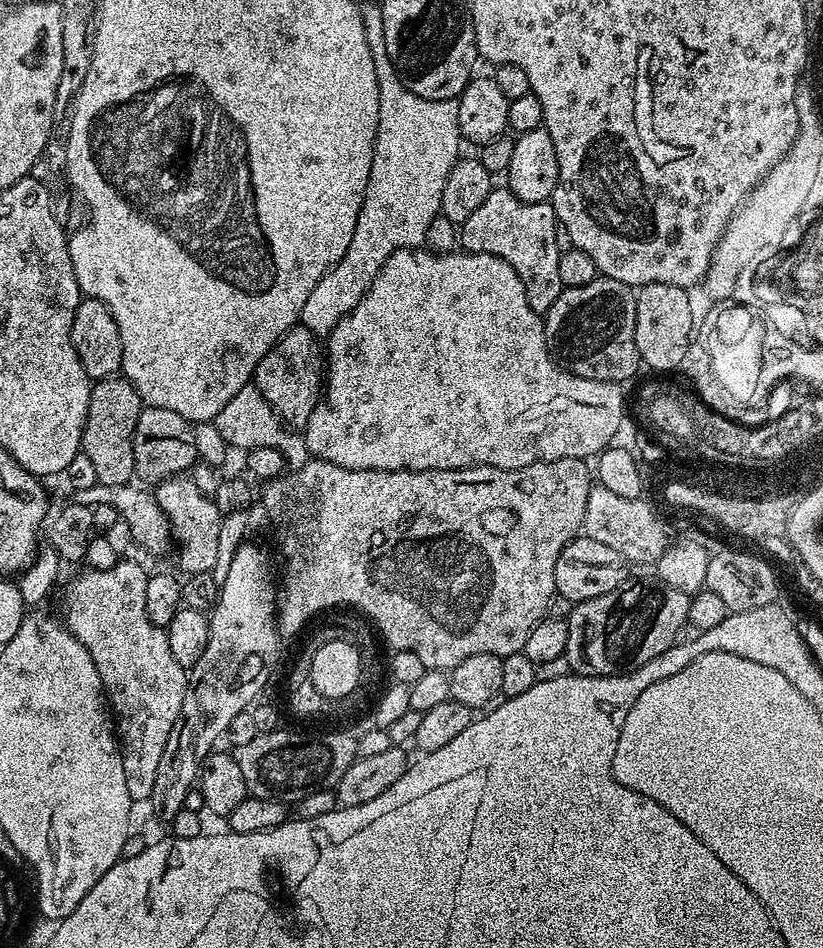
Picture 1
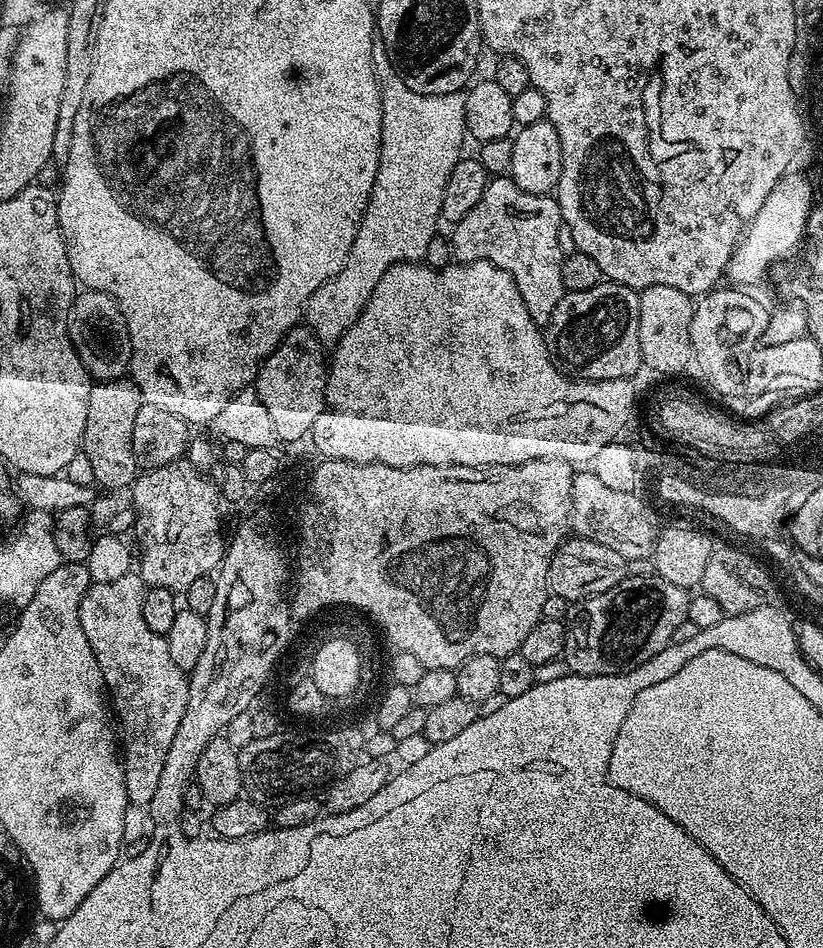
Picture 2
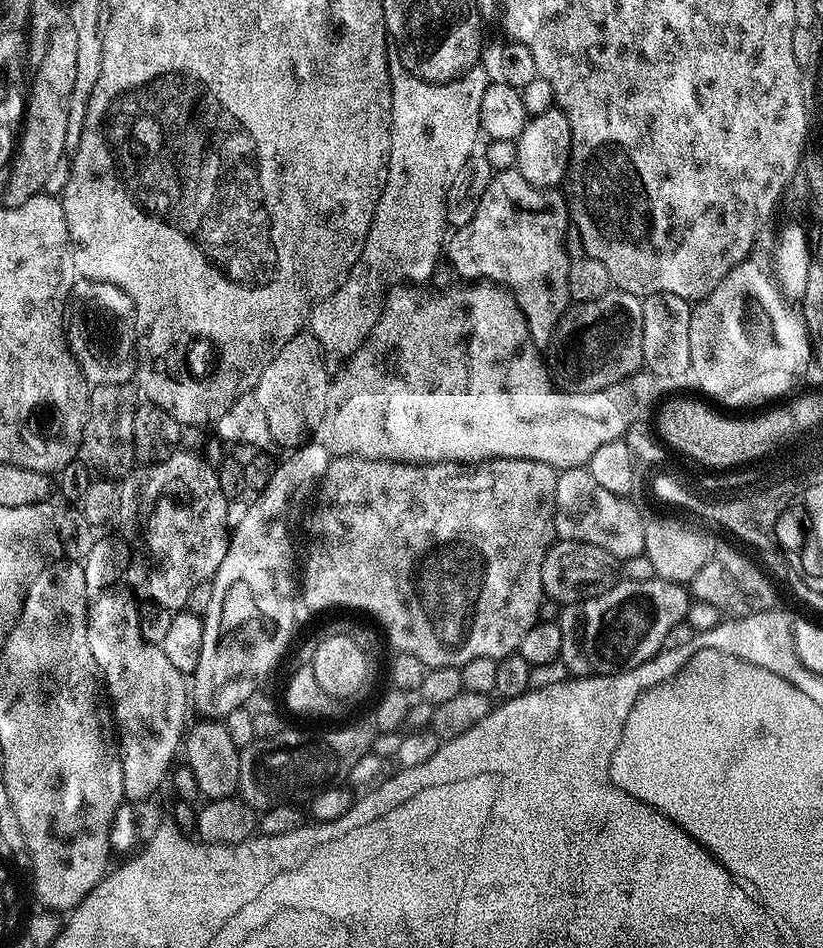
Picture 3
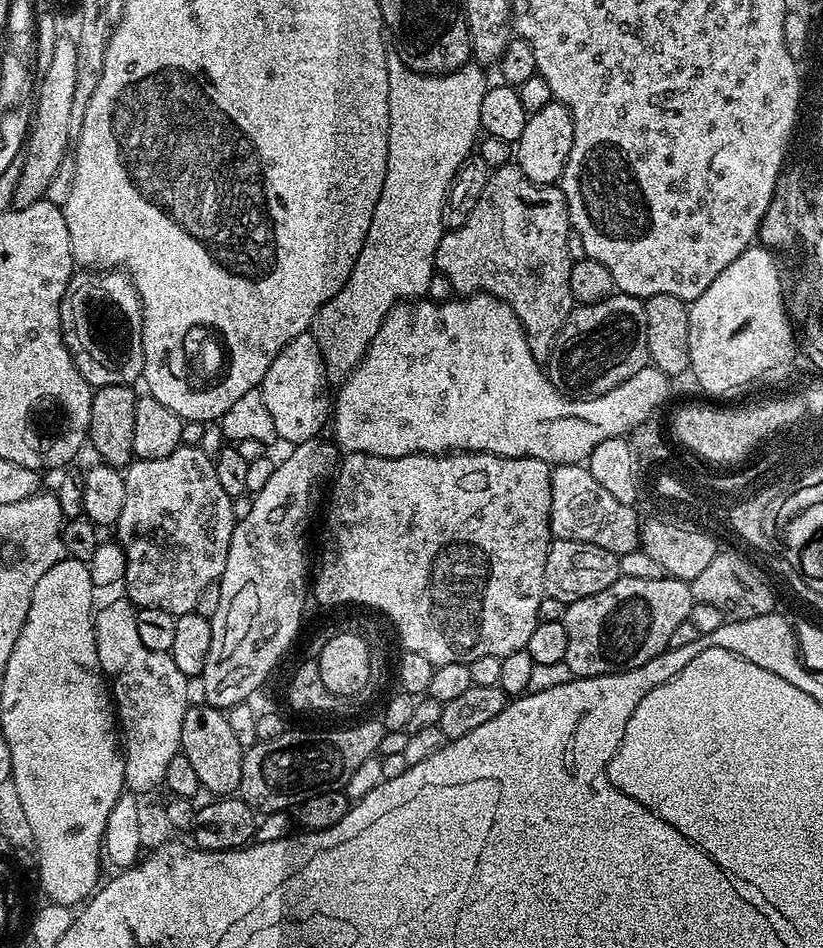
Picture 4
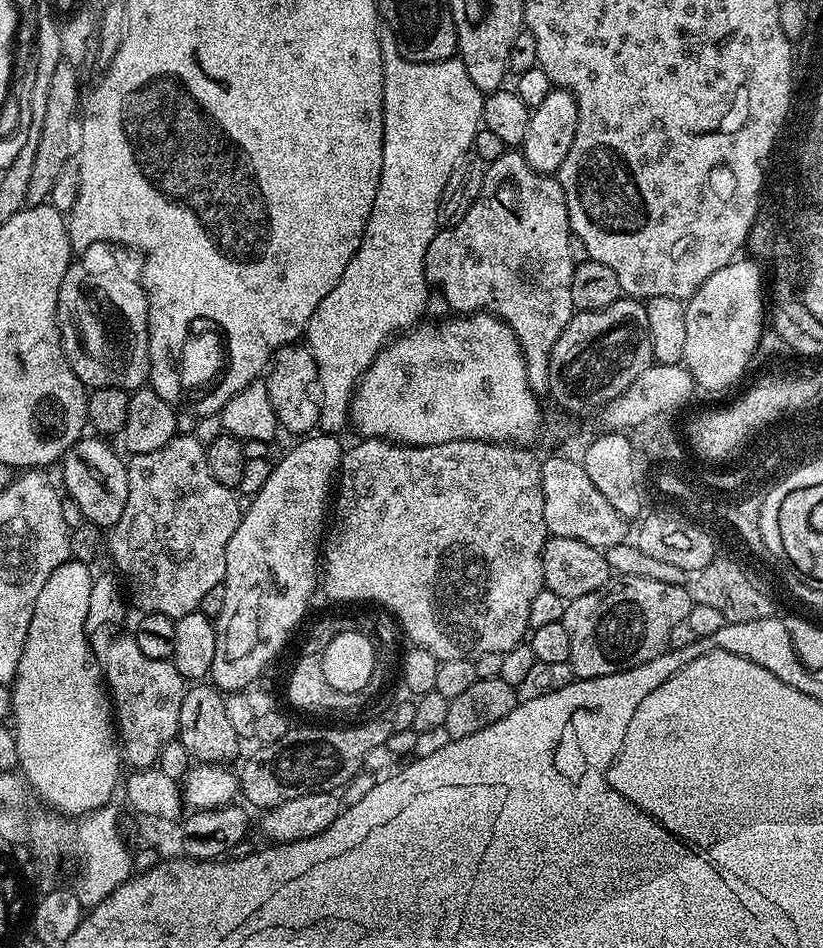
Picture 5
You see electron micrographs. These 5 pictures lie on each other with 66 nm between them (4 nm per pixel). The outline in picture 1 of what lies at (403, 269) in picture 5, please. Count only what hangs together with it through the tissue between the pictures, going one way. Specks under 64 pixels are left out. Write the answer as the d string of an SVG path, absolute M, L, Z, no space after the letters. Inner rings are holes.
M365 3L360 13L364 19L366 42L374 58L374 70L378 74L378 134L370 166L370 182L366 182L366 194L362 198L362 210L358 210L358 226L354 226L354 238L350 238L346 254L320 279L318 286L310 290L306 306L302 306L299 323L309 328L318 338L327 338L334 326L338 326L338 322L342 322L342 318L346 318L346 314L350 314L350 310L354 310L354 306L362 302L366 290L372 285L378 270L382 270L390 254L394 254L399 248L419 248L423 245L430 222L441 215L442 186L446 186L450 170L462 156L456 100L427 100L406 90L386 54L386 34L382 34L382 10L379 3Z

